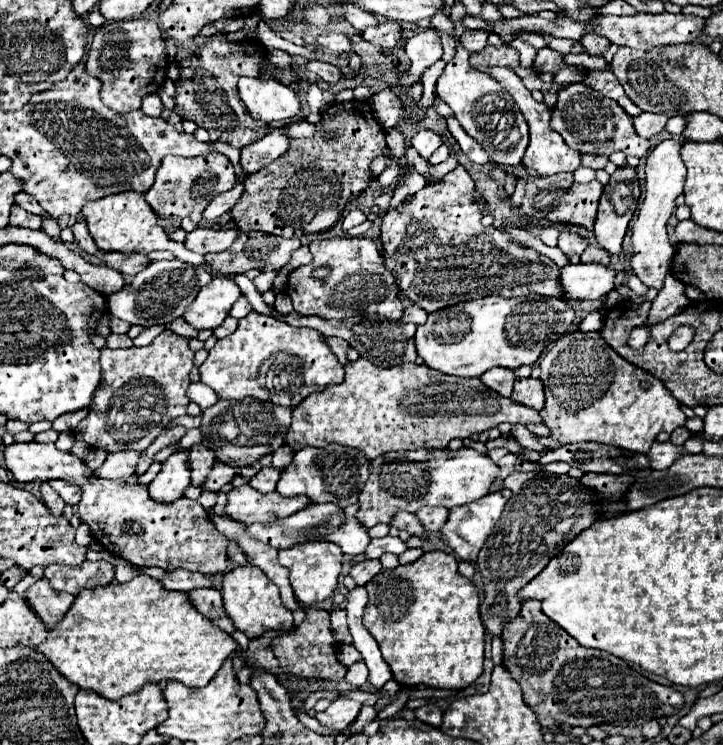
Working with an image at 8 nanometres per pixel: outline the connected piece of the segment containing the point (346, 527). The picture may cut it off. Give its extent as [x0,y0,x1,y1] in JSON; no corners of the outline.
[249,504,369,556]

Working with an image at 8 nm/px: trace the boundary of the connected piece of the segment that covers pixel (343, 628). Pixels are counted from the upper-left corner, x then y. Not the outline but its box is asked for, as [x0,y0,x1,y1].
[331,608,351,644]

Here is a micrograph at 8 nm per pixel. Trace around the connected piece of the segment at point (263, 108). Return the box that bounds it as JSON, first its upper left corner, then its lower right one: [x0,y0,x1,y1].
[239,78,303,122]

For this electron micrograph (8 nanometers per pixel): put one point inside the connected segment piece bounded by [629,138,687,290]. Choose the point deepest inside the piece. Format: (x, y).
(652, 252)

